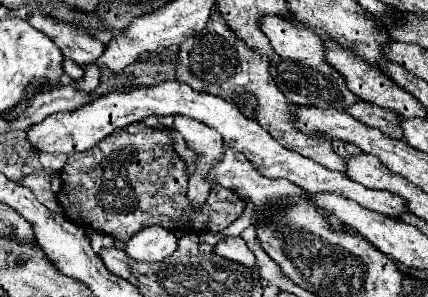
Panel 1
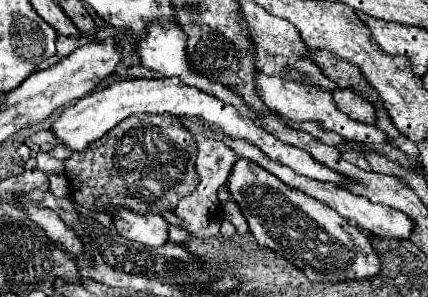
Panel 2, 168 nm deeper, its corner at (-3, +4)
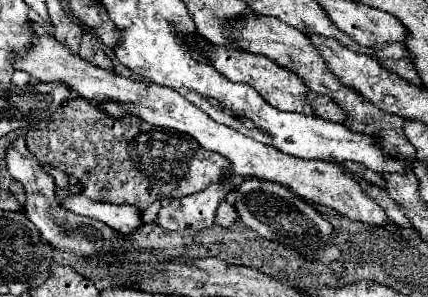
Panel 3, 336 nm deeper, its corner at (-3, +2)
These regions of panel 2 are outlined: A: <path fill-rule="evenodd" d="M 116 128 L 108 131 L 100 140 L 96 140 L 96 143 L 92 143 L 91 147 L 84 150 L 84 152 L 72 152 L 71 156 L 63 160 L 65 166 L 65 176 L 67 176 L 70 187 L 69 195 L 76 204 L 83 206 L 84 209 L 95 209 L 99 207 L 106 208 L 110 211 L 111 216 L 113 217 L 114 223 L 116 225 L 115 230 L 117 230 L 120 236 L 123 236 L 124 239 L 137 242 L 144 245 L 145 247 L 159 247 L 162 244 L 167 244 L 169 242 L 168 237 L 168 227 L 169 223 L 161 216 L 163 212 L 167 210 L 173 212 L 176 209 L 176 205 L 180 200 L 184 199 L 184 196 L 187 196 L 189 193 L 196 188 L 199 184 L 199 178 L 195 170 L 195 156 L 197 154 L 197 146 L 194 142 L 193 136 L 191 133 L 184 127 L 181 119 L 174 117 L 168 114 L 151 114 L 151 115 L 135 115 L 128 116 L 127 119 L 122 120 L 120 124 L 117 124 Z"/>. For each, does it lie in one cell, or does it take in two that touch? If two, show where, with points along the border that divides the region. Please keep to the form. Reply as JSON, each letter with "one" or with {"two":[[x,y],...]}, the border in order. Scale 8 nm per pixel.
{"A":{"two":[[109,210],[122,207],[142,214],[158,213],[160,215]]}}

